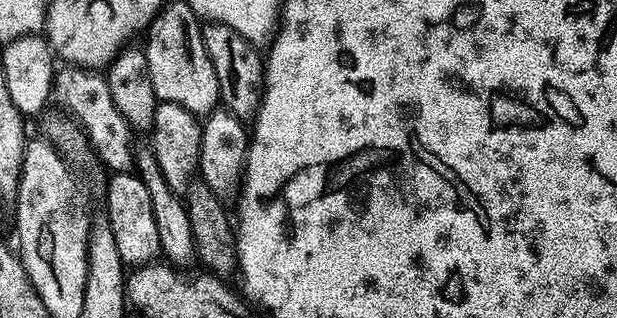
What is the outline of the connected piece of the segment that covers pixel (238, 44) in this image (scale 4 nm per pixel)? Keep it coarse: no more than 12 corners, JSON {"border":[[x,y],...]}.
{"border":[[203,27],[220,101],[248,124],[260,111],[266,62],[234,28]]}

